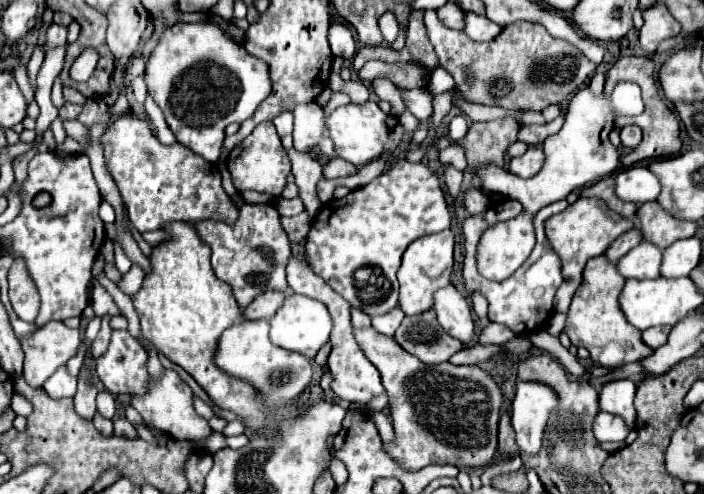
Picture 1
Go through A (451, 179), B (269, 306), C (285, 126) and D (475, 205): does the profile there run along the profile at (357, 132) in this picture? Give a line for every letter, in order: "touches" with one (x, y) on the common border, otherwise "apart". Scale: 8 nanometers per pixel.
A: apart
B: apart
C: apart
D: apart

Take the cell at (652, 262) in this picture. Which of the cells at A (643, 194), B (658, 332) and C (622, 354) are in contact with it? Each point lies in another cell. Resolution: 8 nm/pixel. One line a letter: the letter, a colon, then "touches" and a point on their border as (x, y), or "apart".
A: apart
B: apart
C: touches (619, 271)

